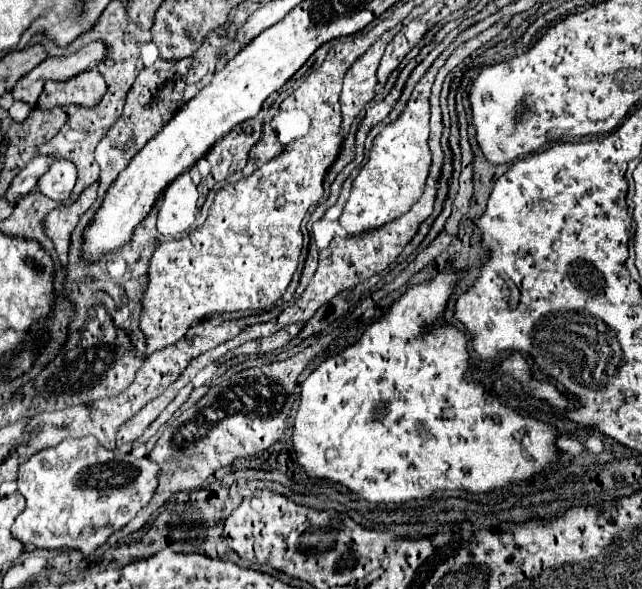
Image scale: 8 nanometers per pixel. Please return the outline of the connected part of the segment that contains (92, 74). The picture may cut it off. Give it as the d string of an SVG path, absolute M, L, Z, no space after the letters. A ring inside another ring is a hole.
M90 69L86 73L80 73L72 81L66 83L54 83L48 81L44 85L44 91L38 99L38 109L52 109L52 107L66 107L66 105L76 105L76 107L96 107L100 99L106 93L106 81L98 73L98 69Z

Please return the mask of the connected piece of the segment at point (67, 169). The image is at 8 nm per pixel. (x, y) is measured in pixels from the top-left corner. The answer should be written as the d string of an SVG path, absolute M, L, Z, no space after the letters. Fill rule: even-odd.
M56 159L50 169L40 177L38 191L58 203L66 201L74 189L76 181L76 167L70 161Z

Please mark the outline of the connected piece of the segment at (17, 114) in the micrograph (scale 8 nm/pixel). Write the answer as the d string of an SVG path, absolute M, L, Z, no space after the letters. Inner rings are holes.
M15 101L9 109L11 118L16 122L24 121L29 115L29 107L22 101Z

